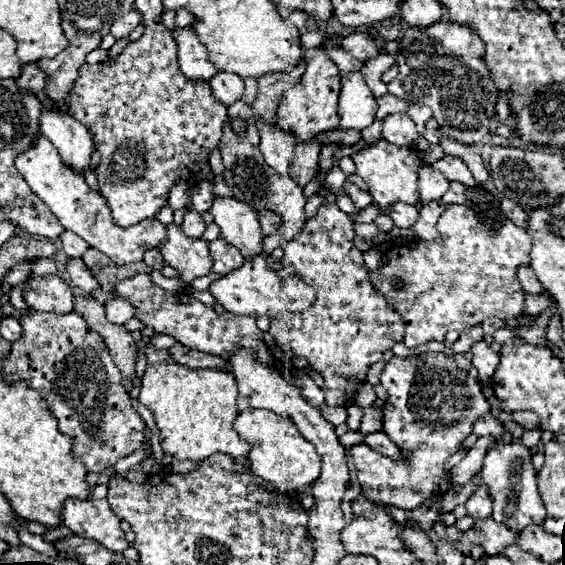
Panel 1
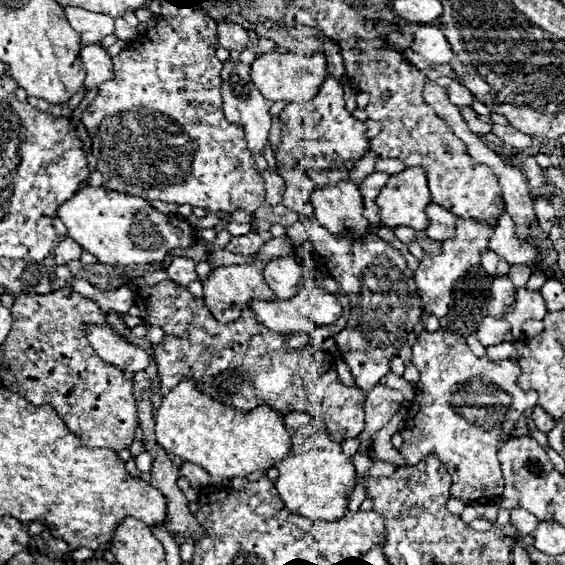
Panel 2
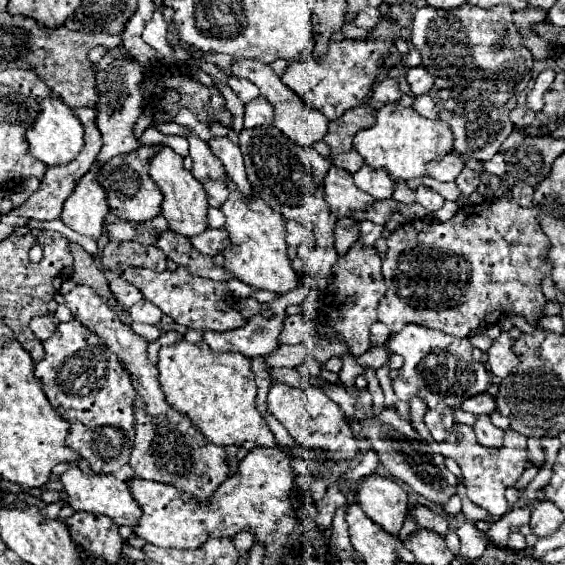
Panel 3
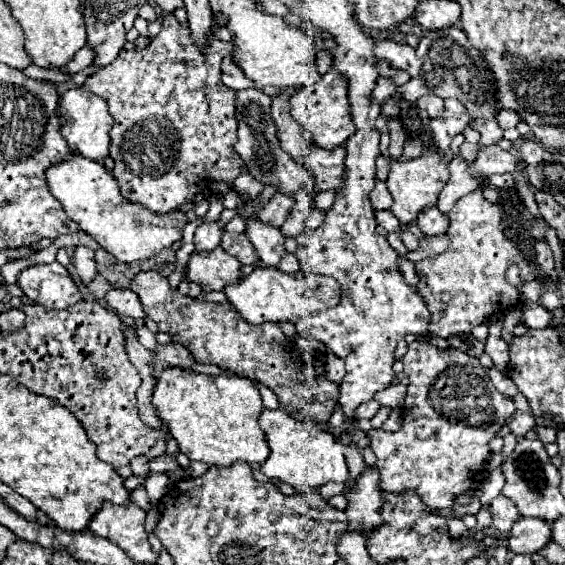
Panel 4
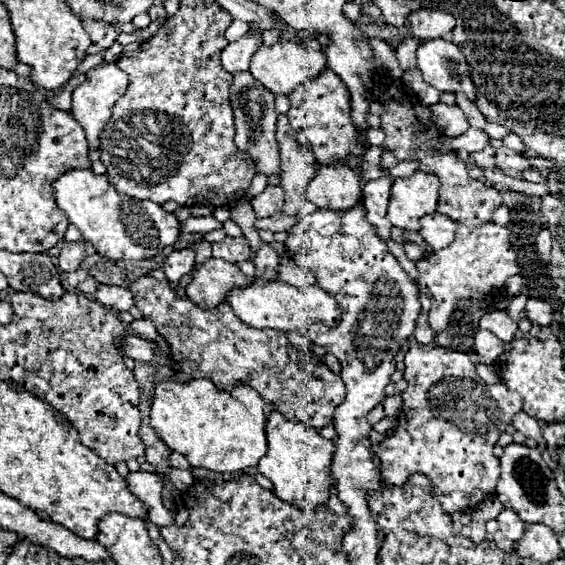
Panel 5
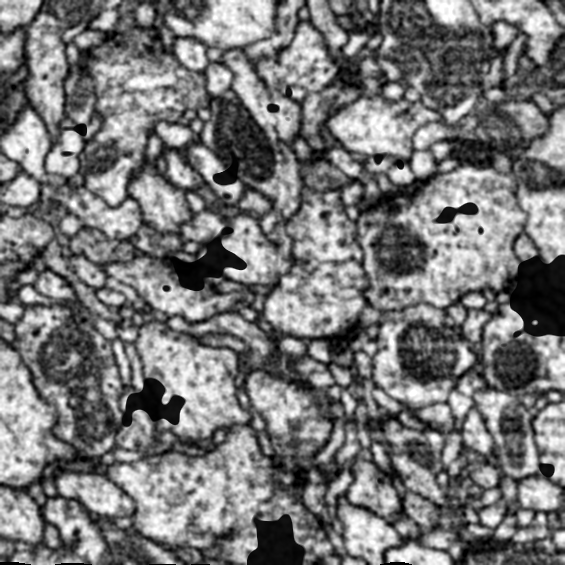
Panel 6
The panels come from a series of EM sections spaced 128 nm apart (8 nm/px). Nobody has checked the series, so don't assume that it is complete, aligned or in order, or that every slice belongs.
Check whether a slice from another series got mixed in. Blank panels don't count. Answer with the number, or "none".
none

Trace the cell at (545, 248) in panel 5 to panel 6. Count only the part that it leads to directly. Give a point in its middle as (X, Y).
(525, 249)

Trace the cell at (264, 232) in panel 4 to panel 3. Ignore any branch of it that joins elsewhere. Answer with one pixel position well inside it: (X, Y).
(229, 154)

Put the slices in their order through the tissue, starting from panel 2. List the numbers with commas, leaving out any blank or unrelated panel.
2, 5, 4, 1, 6, 3

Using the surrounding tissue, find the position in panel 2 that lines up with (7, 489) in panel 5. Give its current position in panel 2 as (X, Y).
(14, 487)

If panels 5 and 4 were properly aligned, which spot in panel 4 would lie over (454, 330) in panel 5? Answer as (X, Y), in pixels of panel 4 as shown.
(460, 332)

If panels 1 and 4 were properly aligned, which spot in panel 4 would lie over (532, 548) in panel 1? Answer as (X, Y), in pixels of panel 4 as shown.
(554, 534)

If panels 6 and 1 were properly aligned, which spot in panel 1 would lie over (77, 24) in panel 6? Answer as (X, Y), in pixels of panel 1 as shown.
(94, 42)

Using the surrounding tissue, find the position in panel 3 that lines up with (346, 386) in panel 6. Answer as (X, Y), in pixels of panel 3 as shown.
(368, 412)

